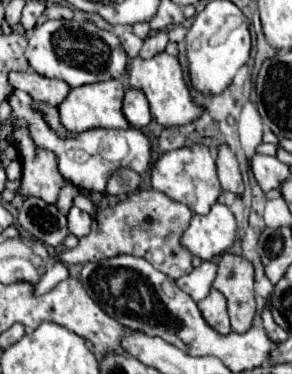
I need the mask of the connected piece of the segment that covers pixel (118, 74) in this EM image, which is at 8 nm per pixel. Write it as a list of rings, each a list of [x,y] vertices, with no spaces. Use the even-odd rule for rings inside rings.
[[[48,20],[36,26],[32,38],[28,40],[26,60],[38,74],[60,78],[72,88],[122,78],[128,64],[128,56],[112,32],[100,30],[92,22],[78,20]]]

